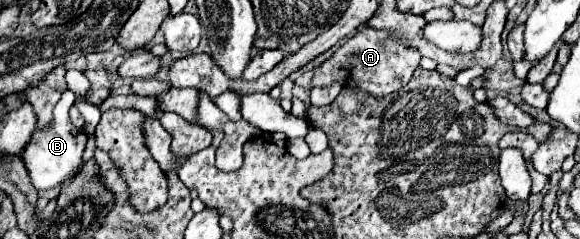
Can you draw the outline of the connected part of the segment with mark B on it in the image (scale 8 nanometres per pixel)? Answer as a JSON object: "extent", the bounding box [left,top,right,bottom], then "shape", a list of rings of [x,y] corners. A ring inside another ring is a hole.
{"extent":[21,90,87,190],"shape":[[[63,90],[55,110],[53,110],[53,120],[49,126],[43,126],[41,130],[33,130],[29,142],[25,144],[23,148],[23,154],[21,154],[21,160],[29,172],[29,178],[33,182],[33,186],[37,190],[47,190],[47,188],[53,188],[57,184],[61,184],[69,174],[73,174],[79,164],[81,164],[81,156],[83,156],[83,150],[85,150],[85,142],[87,142],[87,136],[79,130],[73,128],[73,124],[69,122],[69,108],[73,106],[73,100],[75,100],[75,94],[71,90]]]}

